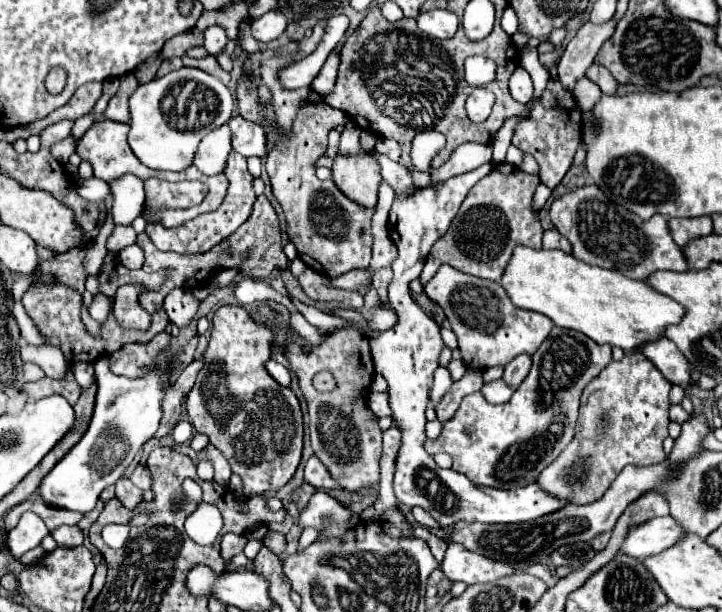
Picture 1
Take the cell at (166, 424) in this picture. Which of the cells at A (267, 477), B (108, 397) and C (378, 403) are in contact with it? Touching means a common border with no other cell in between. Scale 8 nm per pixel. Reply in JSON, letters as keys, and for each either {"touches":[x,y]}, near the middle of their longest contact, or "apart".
{"A":{"touches":[192,386]},"B":{"touches":[161,409]},"C":"apart"}

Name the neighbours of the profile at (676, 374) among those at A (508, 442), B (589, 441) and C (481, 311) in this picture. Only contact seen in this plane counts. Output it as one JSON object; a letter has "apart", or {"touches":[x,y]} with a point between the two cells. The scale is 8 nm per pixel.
{"A":"apart","B":{"touches":[654,365]},"C":"apart"}

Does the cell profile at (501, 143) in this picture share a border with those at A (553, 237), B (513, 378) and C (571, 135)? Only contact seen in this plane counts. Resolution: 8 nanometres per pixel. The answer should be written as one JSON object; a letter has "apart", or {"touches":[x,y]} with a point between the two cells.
{"A":"apart","B":"apart","C":{"touches":[516,126]}}

